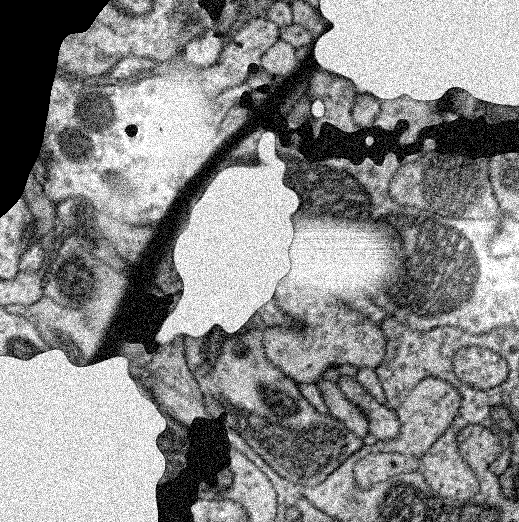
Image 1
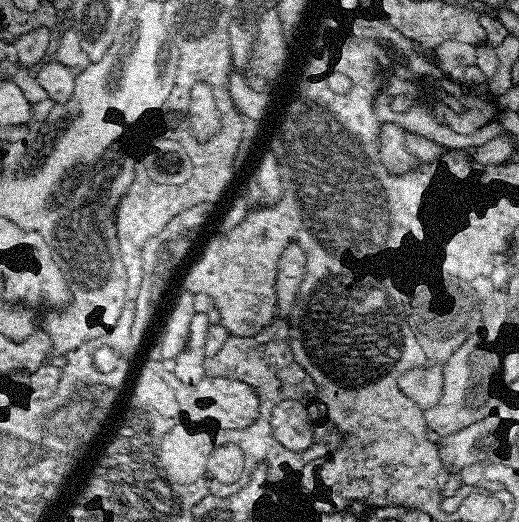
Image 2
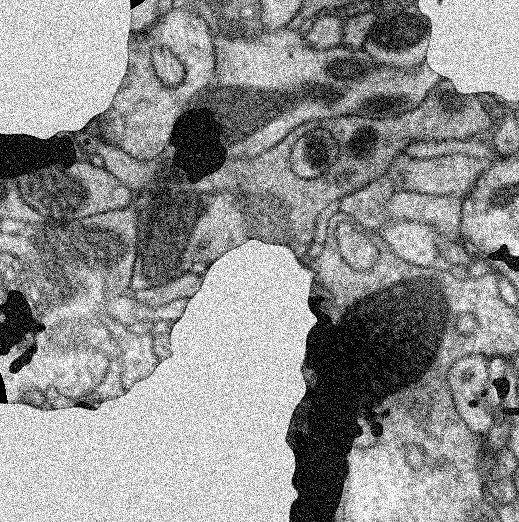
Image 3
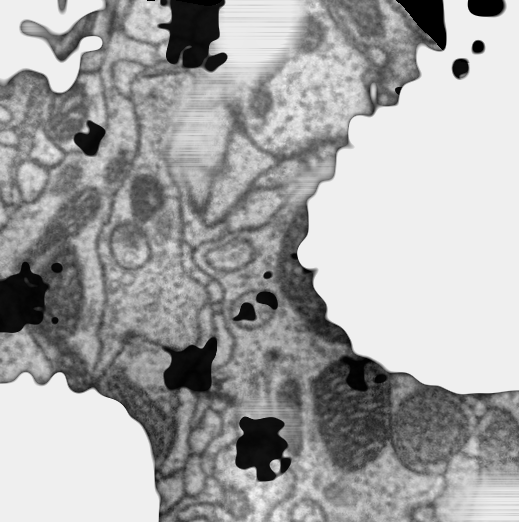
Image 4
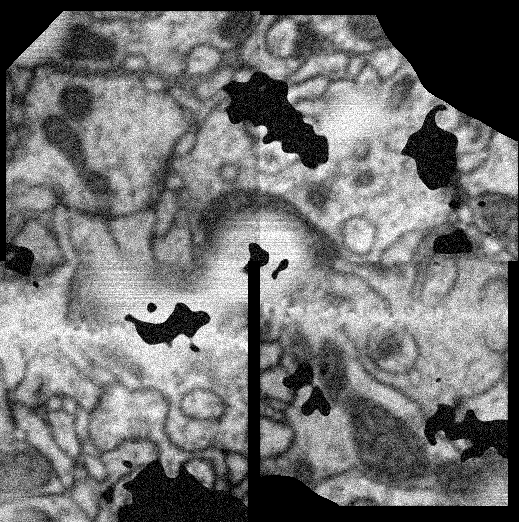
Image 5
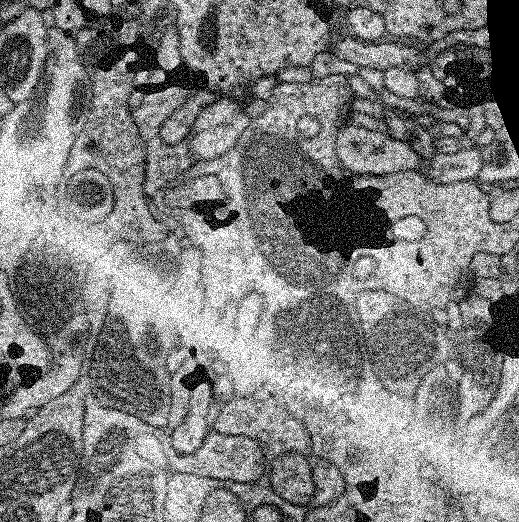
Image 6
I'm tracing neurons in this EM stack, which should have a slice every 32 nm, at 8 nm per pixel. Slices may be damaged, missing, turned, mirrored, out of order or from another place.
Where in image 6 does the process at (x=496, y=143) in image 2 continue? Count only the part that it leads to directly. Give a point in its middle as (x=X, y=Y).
(x=466, y=166)

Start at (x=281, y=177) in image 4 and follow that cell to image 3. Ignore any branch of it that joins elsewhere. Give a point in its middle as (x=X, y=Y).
(x=453, y=253)

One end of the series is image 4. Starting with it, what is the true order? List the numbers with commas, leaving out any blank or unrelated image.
4, 5, 3, 6, 1, 2

